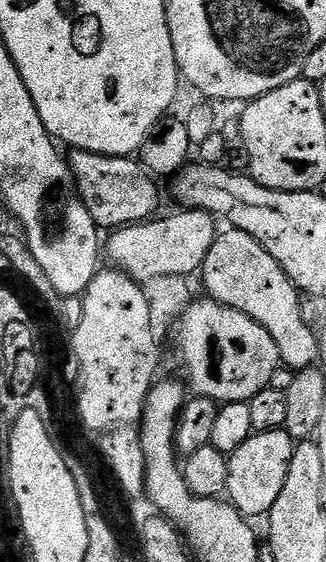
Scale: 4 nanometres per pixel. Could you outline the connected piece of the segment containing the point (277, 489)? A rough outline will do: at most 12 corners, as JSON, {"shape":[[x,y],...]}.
{"shape":[[257,432],[230,453],[226,499],[266,517],[296,441]]}

